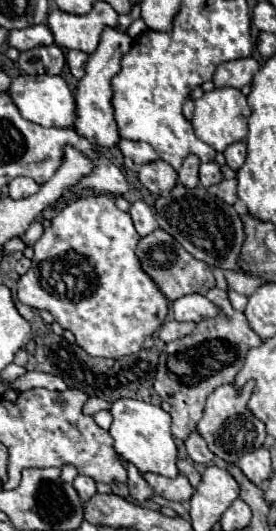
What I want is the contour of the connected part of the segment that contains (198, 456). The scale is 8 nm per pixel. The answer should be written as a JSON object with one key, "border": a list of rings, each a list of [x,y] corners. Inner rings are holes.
{"border":[[[196,431],[186,439],[186,451],[188,451],[188,455],[190,455],[190,459],[192,459],[194,463],[208,465],[208,463],[212,463],[212,459],[214,459],[214,453],[206,447],[206,441],[204,441]]]}

